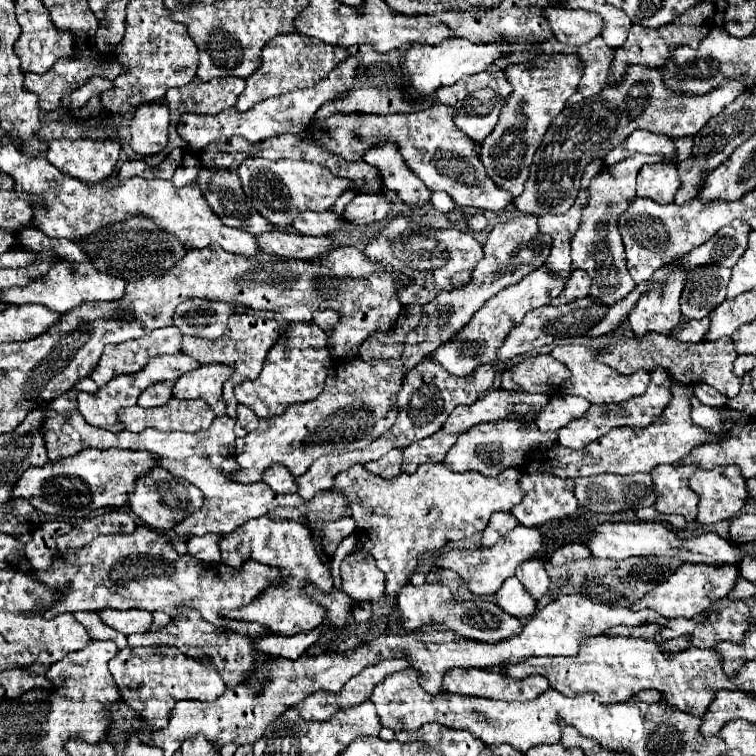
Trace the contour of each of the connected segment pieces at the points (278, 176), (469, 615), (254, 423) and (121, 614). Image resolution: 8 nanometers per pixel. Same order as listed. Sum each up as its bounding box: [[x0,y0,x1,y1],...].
[[238,159,354,229],[396,585,522,643],[236,405,258,437],[98,609,152,635]]

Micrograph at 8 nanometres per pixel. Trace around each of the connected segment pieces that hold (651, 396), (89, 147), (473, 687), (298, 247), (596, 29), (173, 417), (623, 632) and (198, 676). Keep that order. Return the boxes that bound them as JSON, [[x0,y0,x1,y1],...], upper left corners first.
[[558,383,672,449],[48,139,122,183],[444,669,550,701],[256,229,332,259],[544,7,604,45],[120,397,214,433],[608,625,660,639],[108,647,226,729]]

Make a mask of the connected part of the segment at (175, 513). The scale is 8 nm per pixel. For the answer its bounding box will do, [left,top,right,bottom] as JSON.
[128,467,204,531]

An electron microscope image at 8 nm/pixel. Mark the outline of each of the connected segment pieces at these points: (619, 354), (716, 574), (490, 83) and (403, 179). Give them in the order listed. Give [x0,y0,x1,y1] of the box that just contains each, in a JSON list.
[[602,335,742,397],[630,563,738,617],[436,67,512,143],[364,143,430,209]]

